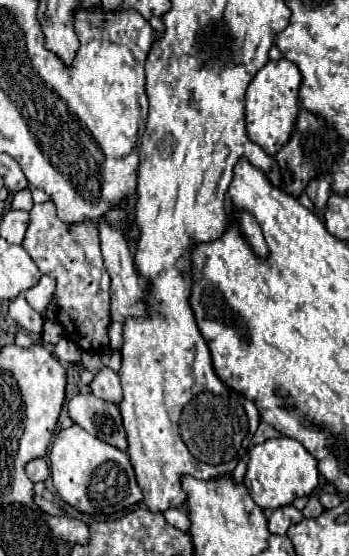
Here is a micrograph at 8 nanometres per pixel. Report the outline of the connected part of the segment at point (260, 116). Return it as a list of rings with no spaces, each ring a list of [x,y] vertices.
[[[287,59],[269,61],[251,81],[247,89],[247,103],[245,103],[245,123],[247,123],[247,135],[253,143],[257,143],[267,155],[275,155],[283,143],[291,137],[291,131],[295,129],[295,119],[299,115],[299,85],[303,77],[295,63]]]

